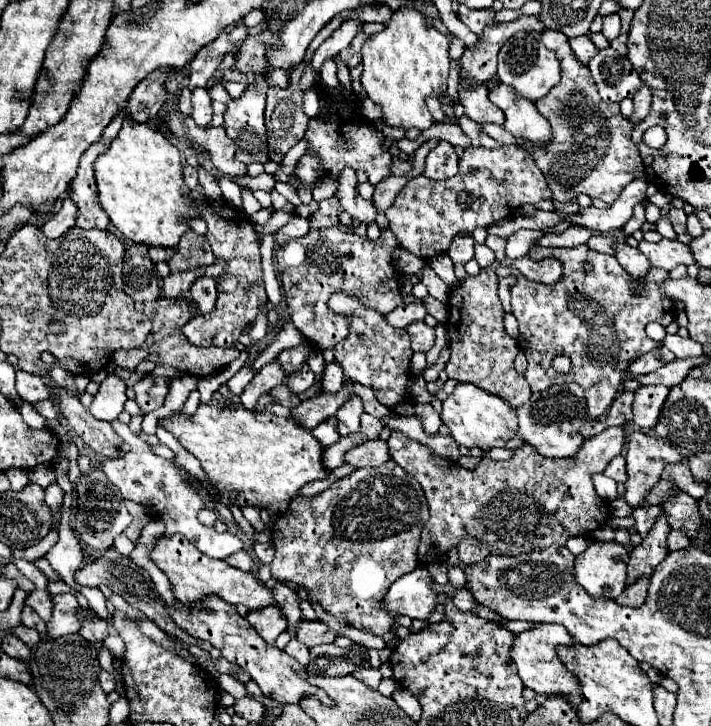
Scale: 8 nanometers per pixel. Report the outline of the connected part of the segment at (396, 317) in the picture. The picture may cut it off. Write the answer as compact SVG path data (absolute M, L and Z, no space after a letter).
M400 304L394 312L386 314L384 318L394 328L406 328L416 320L424 320L424 316L426 316L426 310L422 304Z

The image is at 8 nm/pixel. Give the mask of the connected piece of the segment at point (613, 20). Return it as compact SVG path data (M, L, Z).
M610 14L610 16L604 18L604 30L602 30L602 34L608 40L618 38L618 34L620 34L620 16L618 14Z

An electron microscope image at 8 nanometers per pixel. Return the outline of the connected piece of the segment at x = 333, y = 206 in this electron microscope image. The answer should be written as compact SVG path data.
M336 198L322 200L318 204L318 212L312 214L312 218L310 218L310 228L316 230L316 228L338 224L338 214L340 212L342 212L342 206L340 206L340 202Z

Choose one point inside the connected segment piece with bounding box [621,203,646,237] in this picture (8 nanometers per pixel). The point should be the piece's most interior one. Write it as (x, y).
(635, 223)

